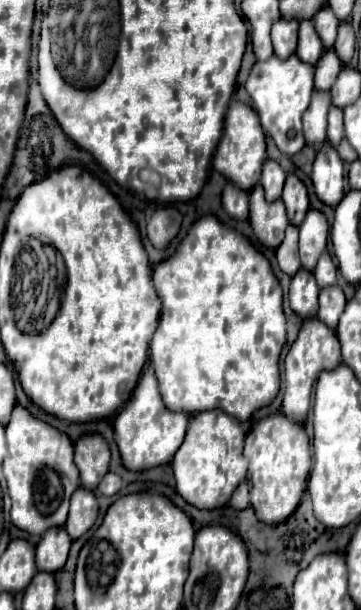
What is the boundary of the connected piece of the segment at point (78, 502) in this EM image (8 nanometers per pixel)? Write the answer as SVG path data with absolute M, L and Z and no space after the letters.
M78 488L70 500L70 514L64 524L72 540L78 540L84 532L88 532L98 518L98 502L94 492L86 488Z

